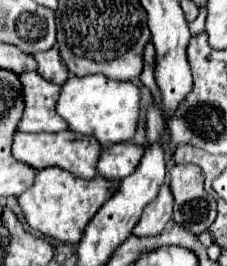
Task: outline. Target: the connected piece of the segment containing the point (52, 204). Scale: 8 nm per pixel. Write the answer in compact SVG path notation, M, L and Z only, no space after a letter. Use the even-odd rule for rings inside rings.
M44 168L36 172L34 184L18 196L18 204L30 228L58 242L78 244L86 224L100 210L100 206L116 192L116 188L116 182L106 180L102 176L94 176L92 180L80 180L62 168Z

